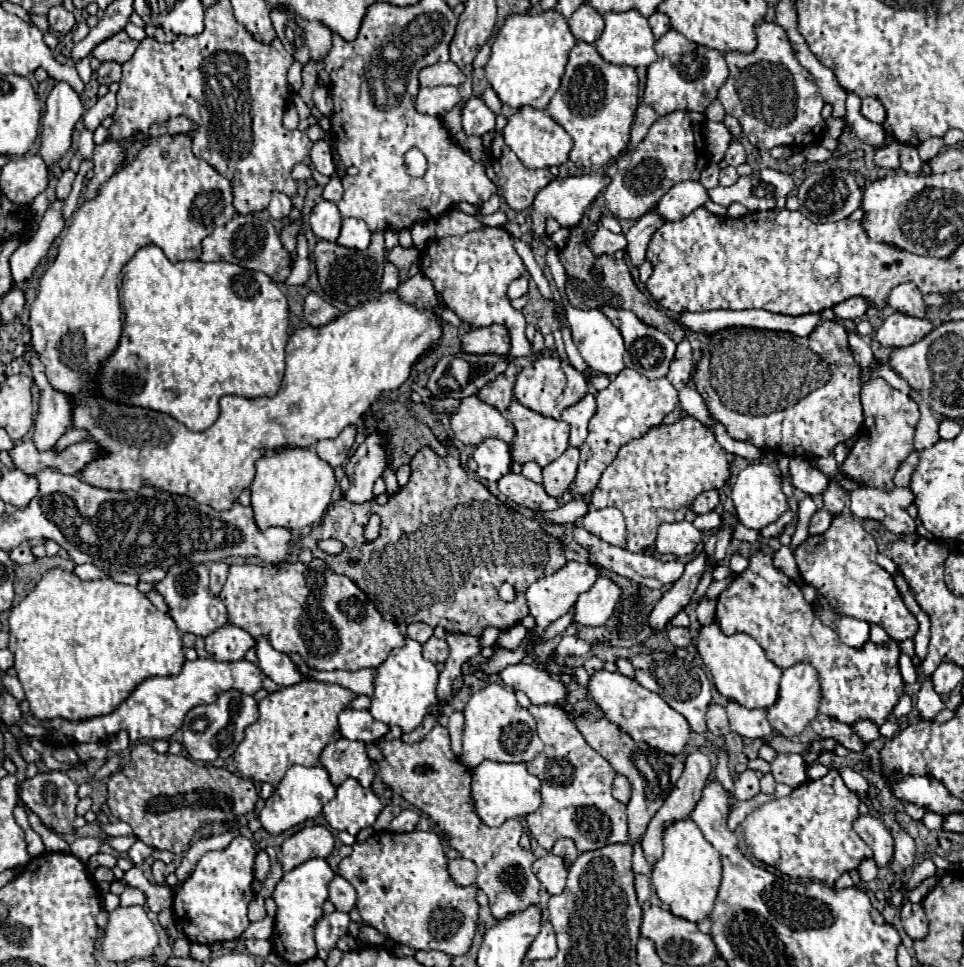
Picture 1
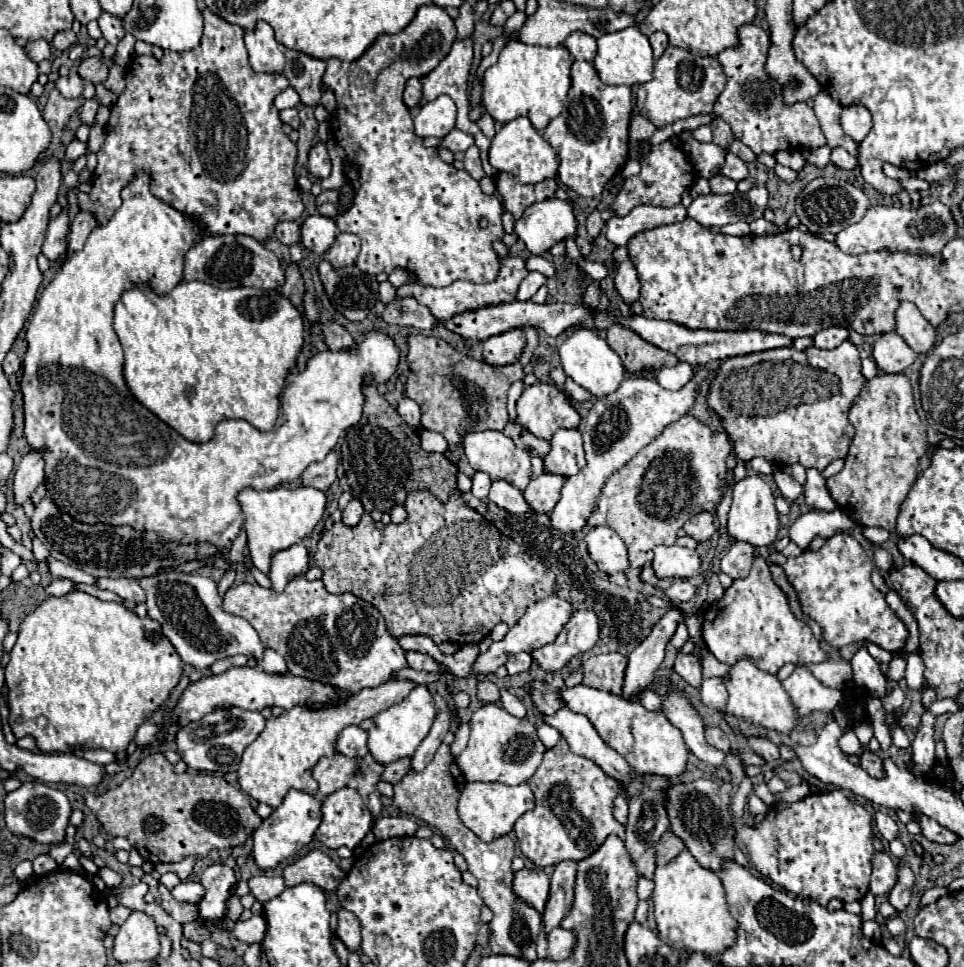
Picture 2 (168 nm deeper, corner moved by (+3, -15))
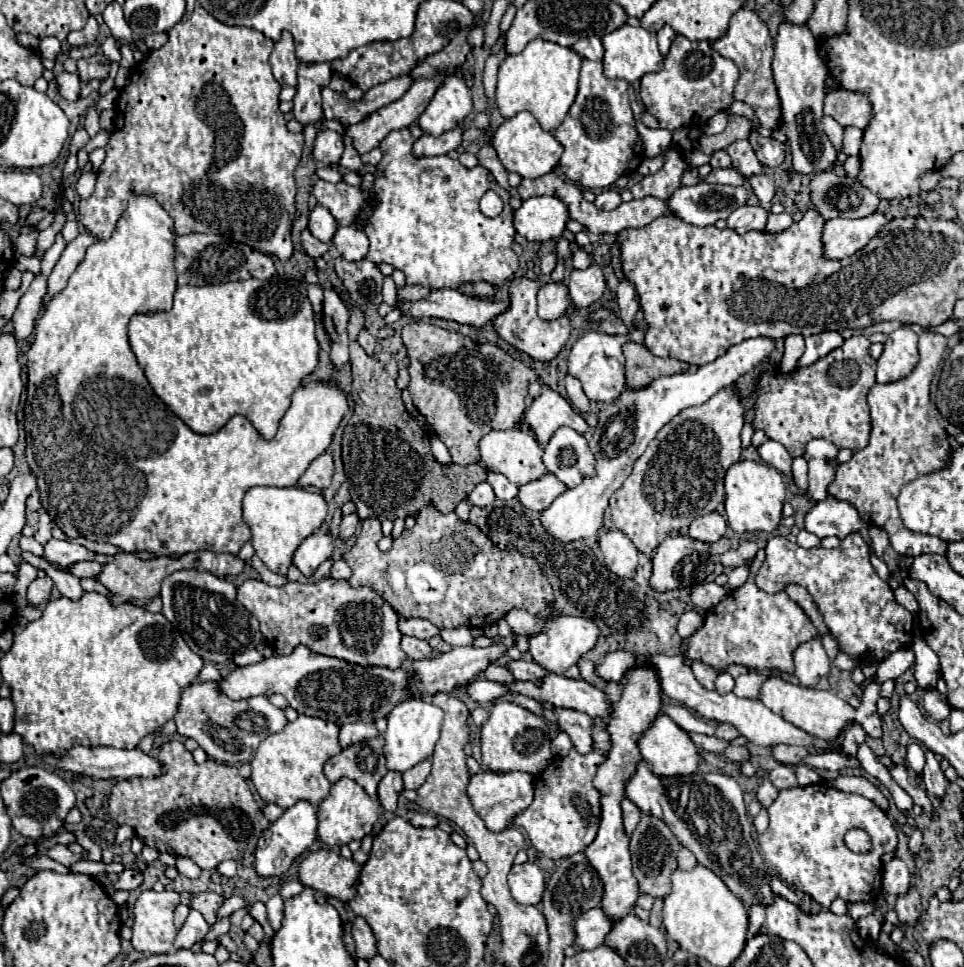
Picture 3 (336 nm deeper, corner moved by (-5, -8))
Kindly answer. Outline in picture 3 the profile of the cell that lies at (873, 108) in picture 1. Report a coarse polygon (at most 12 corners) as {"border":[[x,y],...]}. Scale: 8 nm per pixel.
{"border":[[837,88],[825,96],[825,114],[841,126],[865,128],[871,102]]}

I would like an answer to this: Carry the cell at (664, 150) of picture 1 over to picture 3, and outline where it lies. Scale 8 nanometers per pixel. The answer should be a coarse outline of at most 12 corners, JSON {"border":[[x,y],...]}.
{"border":[[673,148],[665,166],[631,186],[635,198],[667,200],[681,186],[685,160]]}

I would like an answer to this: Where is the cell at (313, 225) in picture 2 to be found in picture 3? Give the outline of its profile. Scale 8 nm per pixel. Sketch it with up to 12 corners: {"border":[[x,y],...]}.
{"border":[[317,204],[309,214],[309,232],[331,242],[337,222]]}

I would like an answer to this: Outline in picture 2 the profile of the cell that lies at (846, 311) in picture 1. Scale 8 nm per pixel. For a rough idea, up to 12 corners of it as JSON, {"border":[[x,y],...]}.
{"border":[[827,327],[815,337],[815,347],[833,349],[849,339],[847,327]]}

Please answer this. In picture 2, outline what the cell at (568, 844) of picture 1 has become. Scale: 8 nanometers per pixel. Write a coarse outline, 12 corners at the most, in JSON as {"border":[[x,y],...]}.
{"border":[[575,861],[555,865],[543,911],[549,933],[573,903]]}

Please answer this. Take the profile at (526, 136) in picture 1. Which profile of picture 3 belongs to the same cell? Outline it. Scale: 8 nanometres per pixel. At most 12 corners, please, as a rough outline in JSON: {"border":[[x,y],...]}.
{"border":[[531,112],[493,134],[497,158],[521,178],[551,172],[563,146]]}

